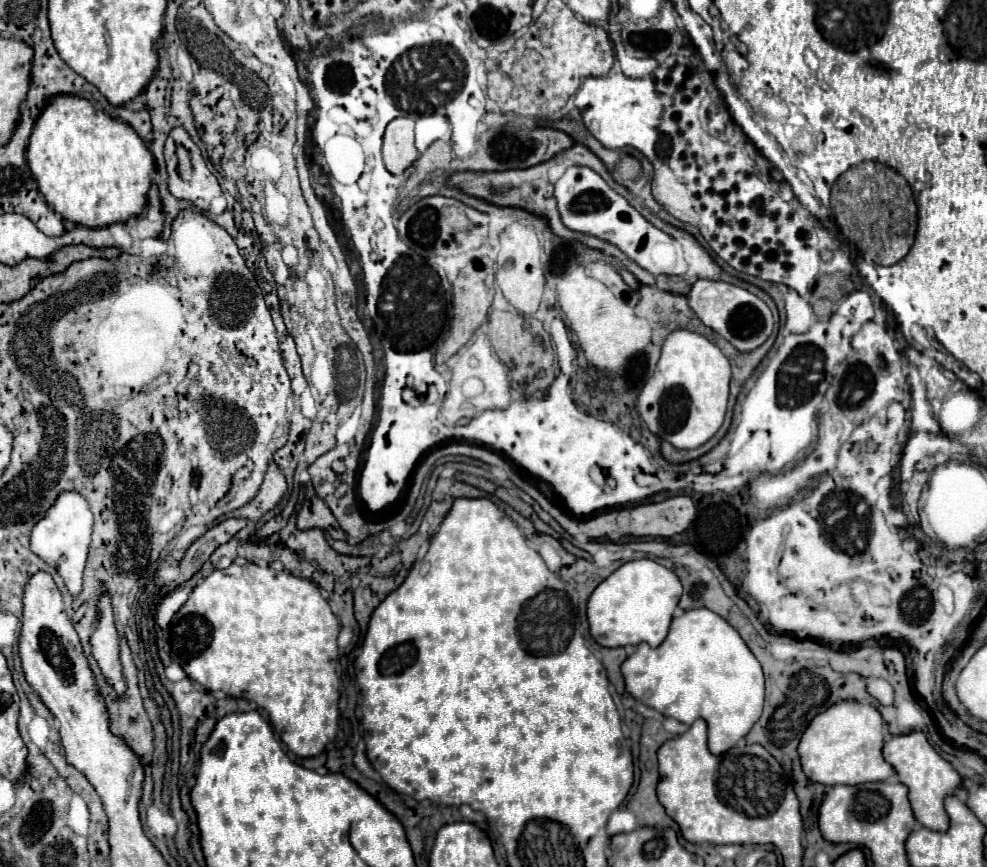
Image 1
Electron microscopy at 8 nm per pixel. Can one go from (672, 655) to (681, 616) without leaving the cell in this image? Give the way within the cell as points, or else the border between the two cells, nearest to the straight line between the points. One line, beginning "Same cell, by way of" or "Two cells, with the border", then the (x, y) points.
Same cell, by way of (683, 638)

